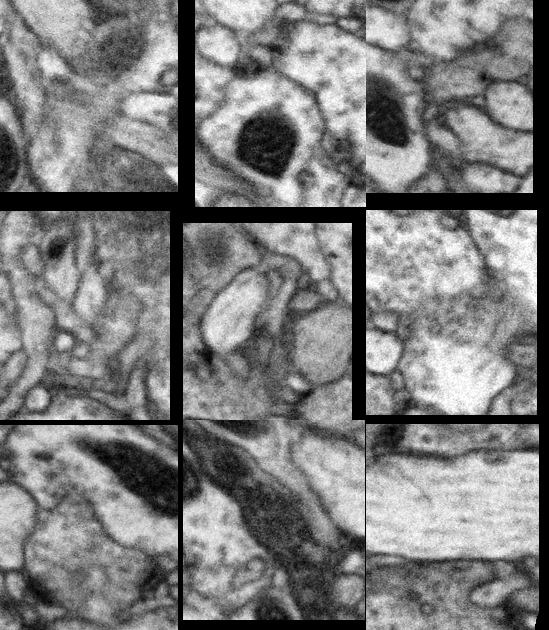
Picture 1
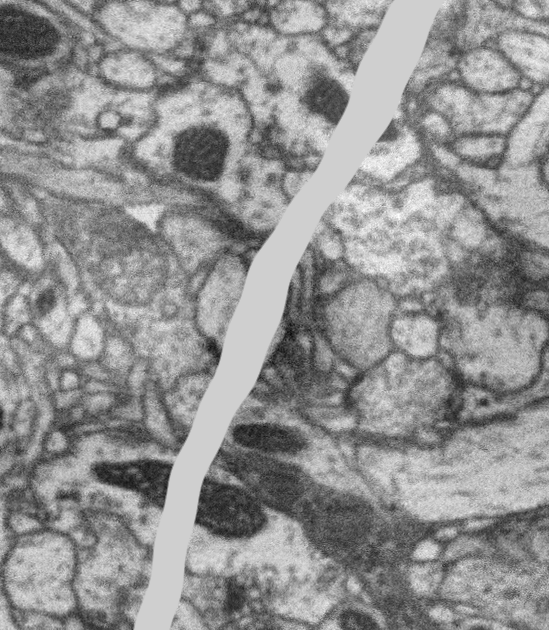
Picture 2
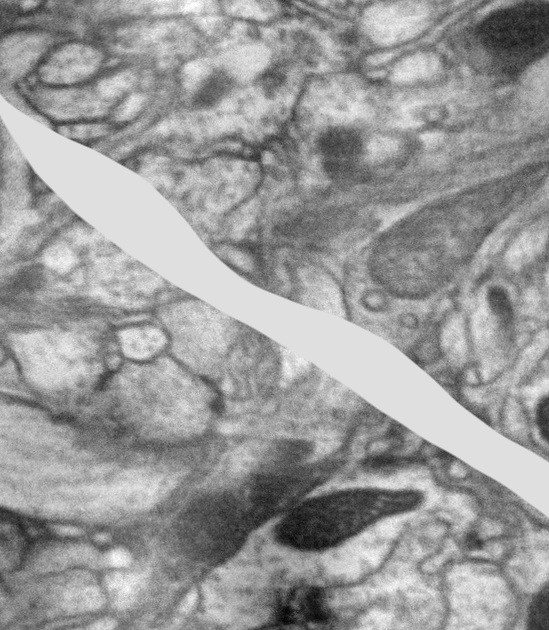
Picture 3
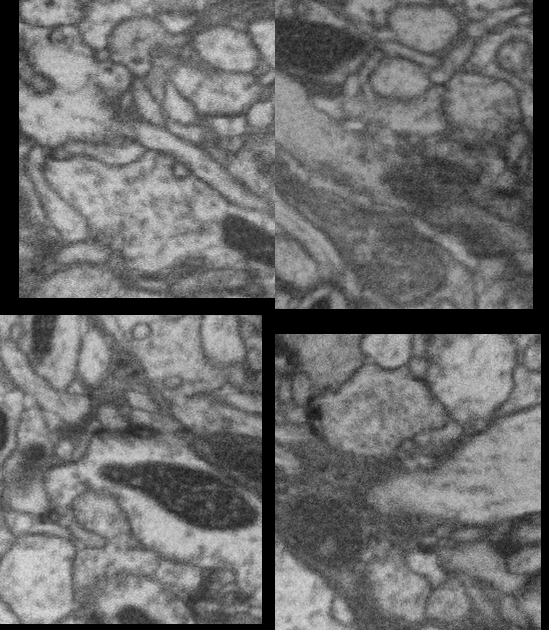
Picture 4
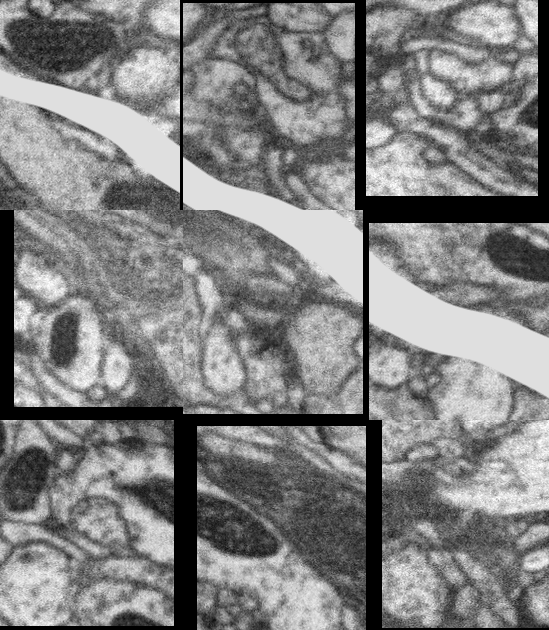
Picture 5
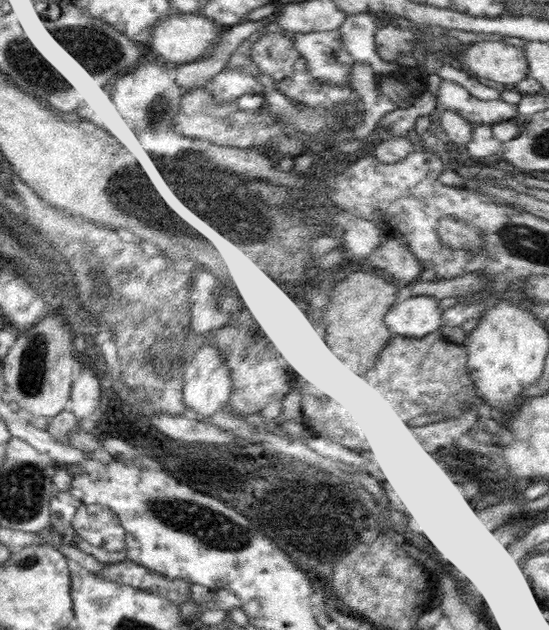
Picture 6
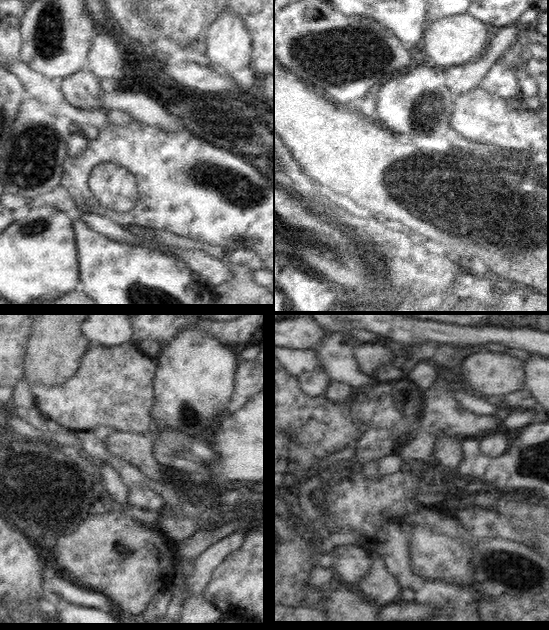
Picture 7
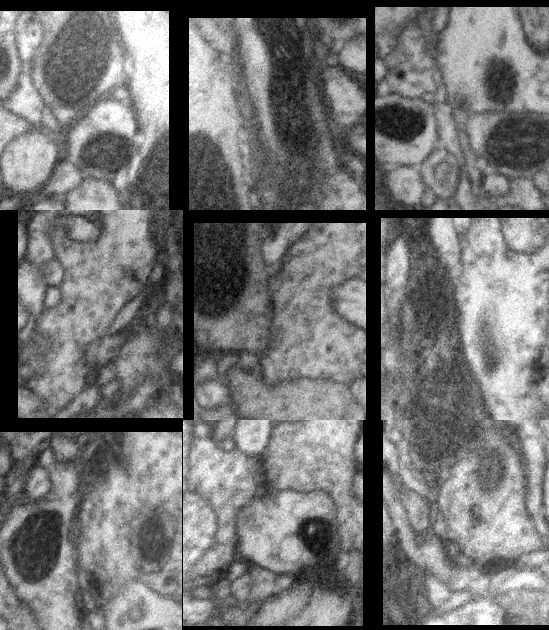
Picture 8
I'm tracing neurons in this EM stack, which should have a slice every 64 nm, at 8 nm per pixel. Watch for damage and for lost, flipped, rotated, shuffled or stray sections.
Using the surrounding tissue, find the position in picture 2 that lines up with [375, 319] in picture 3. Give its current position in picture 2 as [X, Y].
[168, 330]

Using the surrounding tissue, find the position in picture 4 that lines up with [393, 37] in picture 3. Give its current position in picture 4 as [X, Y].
[421, 40]

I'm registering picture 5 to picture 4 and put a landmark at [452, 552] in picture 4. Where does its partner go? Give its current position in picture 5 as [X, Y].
[467, 550]

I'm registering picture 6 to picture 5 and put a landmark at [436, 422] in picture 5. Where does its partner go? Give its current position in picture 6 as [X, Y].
[454, 382]

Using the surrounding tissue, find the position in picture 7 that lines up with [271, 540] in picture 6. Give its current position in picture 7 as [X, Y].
[4, 517]

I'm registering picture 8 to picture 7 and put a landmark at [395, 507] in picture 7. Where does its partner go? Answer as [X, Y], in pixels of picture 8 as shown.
[146, 393]

